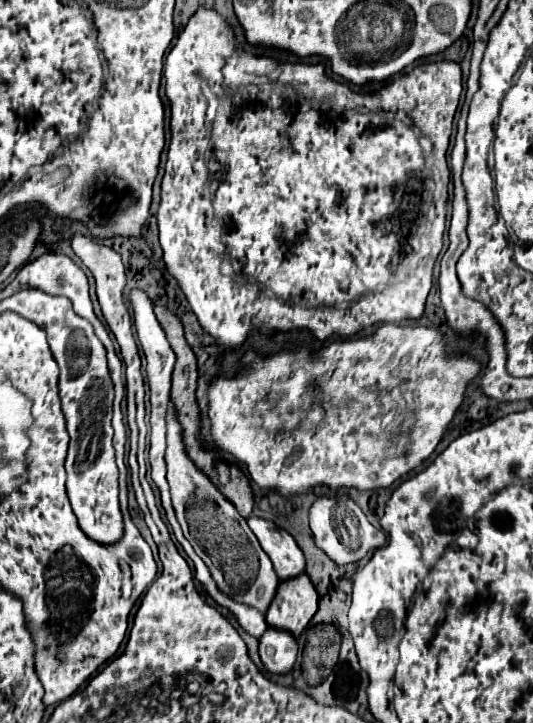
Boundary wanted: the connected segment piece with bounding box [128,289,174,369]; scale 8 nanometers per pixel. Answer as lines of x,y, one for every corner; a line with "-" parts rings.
132,289
128,299
134,309
134,325
146,361
150,361
150,365
158,365
158,369
162,369
162,365
170,365
170,357
174,357
174,351
170,349
170,343
166,341
166,335
152,311
150,297

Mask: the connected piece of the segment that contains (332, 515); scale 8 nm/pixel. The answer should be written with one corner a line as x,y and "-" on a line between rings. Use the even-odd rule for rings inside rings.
344,491
334,493
334,497
318,497
310,507
310,529
316,537
316,545
338,565
358,561
368,551
382,547
386,543
386,535
382,531
376,531
356,501

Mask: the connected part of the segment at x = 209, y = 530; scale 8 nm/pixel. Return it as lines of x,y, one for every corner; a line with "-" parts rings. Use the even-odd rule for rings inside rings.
174,403
168,405
166,415
166,479
170,483
172,505
176,511
176,519
184,531
184,537
190,541
198,557
208,565
214,581
222,591
226,591
234,601
254,605
262,613
266,613
276,587
278,575
274,569
264,569
262,551
250,551
250,543
246,541
246,519
222,497
222,491
202,473
194,461
190,461
186,453
186,445
182,439
182,427
176,419

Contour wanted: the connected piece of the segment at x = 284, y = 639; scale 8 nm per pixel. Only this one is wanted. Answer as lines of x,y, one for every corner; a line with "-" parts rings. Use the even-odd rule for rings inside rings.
266,629
260,637
260,659
272,673
288,673
296,661
298,643
284,629

